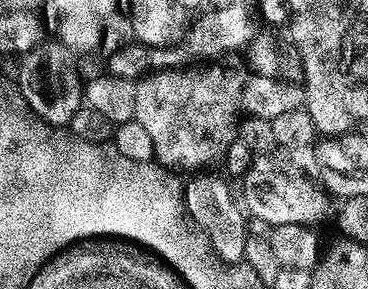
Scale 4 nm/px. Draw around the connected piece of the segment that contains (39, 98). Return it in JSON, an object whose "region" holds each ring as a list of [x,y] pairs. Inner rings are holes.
{"region":[[[48,39],[29,53],[23,54],[19,61],[18,88],[32,112],[42,118],[47,125],[67,126],[74,111],[80,109],[84,100],[80,69],[76,66],[77,58],[66,46],[61,45],[59,40]]]}

